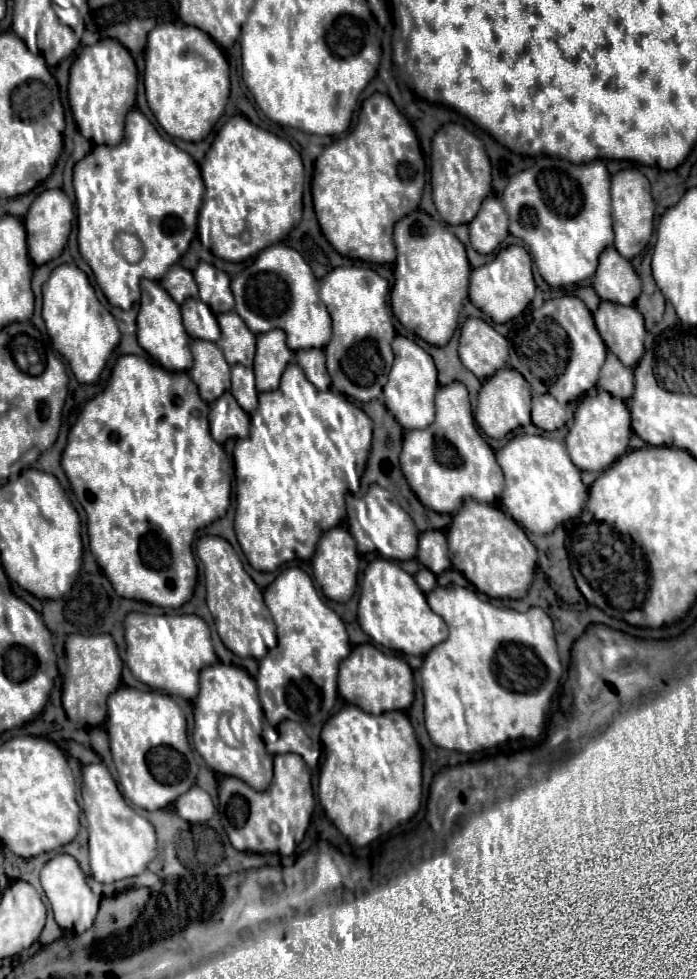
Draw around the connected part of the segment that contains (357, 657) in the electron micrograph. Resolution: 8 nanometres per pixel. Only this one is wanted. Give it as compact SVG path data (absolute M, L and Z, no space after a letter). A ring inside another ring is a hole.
M359 644L341 662L339 668L339 694L369 714L381 714L387 710L407 710L413 704L413 672L407 662L385 656L371 644Z

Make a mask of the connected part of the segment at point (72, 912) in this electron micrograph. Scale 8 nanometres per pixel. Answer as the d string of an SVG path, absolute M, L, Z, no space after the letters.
M59 854L51 858L43 870L41 870L41 886L45 890L45 896L51 902L55 920L65 930L75 930L77 934L91 928L97 908L99 908L99 896L95 896L87 884L87 876L79 868L79 862L71 854Z

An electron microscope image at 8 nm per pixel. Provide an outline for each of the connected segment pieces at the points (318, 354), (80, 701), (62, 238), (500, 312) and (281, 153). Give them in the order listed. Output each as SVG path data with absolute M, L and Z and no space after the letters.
M309 348L309 350L297 350L295 362L301 366L305 376L317 386L317 390L327 390L331 384L331 378L325 368L325 354L323 350Z
M69 634L65 640L65 658L67 672L63 678L63 708L71 722L83 726L101 726L105 722L105 700L111 692L121 686L121 668L123 662L117 654L117 646L111 634L81 636Z
M59 188L45 190L43 194L39 194L35 198L35 202L31 204L31 208L25 216L25 230L29 236L29 256L37 266L41 266L61 254L61 250L67 244L69 232L71 232L71 220L73 220L73 204L65 196L63 190L59 190Z
M509 246L501 250L493 262L483 264L471 270L469 282L469 300L487 314L493 322L509 322L511 318L519 316L529 306L535 296L535 282L533 282L533 264L525 248Z
M245 116L229 118L217 132L215 142L201 162L201 176L205 182L205 198L199 210L197 232L201 244L221 260L243 262L253 258L265 246L283 240L302 217L305 176L299 152L287 140L251 124Z

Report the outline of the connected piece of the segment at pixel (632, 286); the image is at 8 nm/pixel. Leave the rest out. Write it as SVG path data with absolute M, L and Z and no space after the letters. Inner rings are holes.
M609 246L599 256L593 288L601 300L633 304L641 294L641 280L631 262L623 258L613 246Z

